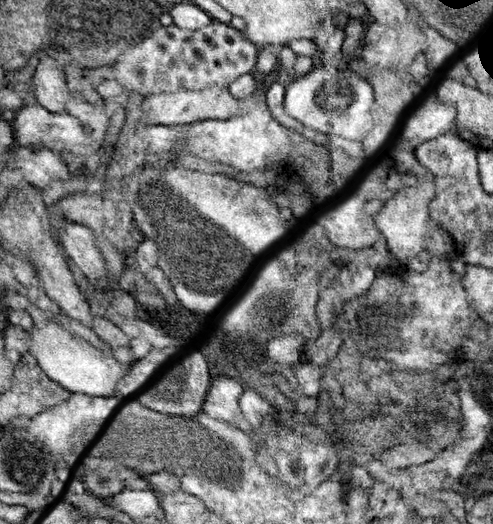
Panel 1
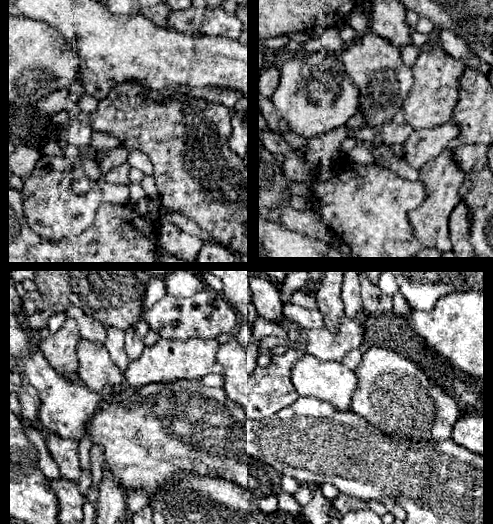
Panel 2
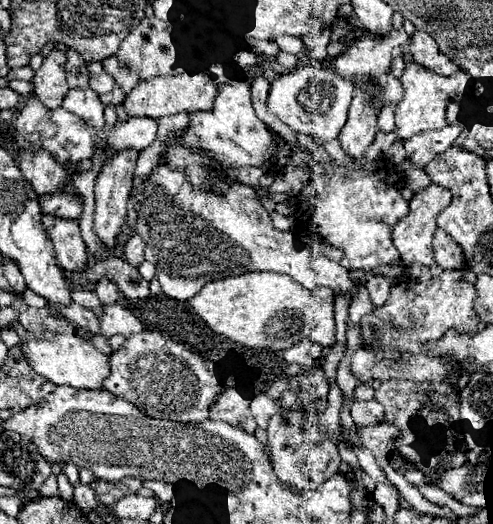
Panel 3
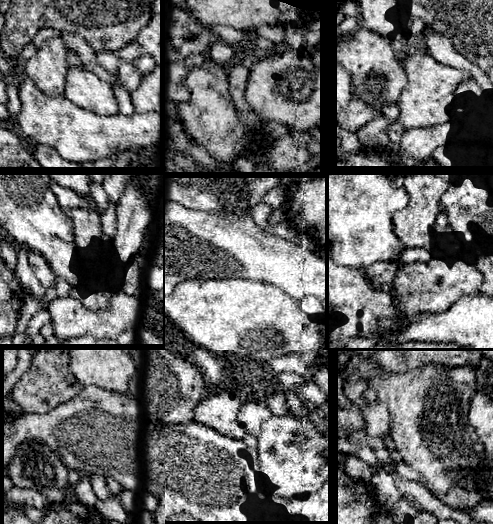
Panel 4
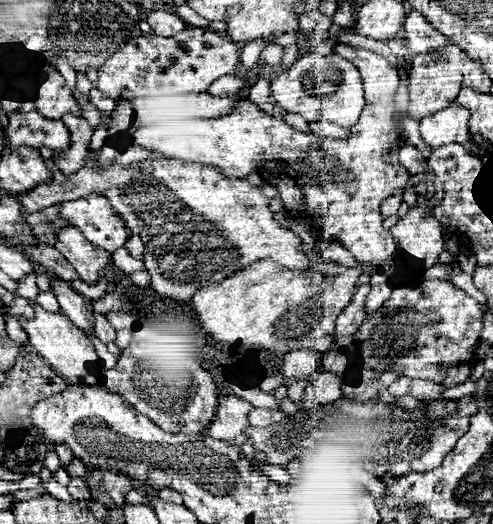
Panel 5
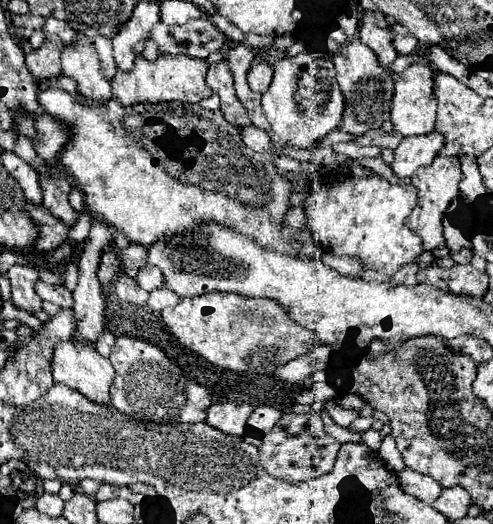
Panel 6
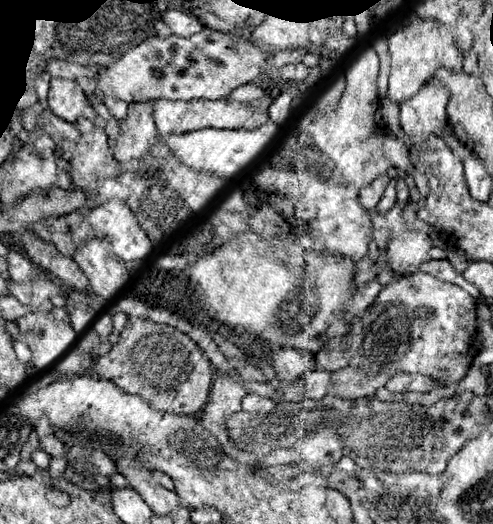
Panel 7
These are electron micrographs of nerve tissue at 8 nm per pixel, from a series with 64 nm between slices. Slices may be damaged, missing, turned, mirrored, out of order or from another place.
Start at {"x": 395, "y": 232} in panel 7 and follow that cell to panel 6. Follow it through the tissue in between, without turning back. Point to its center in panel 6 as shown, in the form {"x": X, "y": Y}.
{"x": 437, "y": 184}

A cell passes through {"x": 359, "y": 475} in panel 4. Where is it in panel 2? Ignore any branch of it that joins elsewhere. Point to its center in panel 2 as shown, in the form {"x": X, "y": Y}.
{"x": 118, "y": 194}

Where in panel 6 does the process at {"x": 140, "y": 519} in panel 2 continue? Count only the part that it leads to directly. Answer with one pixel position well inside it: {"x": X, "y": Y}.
{"x": 134, "y": 258}

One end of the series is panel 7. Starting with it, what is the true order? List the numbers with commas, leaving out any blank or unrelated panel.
7, 5, 1, 3, 4, 2, 6

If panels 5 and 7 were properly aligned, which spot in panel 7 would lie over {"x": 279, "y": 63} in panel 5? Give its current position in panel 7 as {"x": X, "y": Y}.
{"x": 302, "y": 81}

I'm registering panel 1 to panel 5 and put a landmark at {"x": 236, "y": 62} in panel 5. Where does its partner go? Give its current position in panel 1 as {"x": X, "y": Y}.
{"x": 256, "y": 62}

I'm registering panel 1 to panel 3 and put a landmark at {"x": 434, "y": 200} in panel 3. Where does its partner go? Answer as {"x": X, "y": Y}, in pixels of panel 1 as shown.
{"x": 425, "y": 187}

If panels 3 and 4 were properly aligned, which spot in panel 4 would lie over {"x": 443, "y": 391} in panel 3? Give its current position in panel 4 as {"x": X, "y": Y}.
{"x": 454, "y": 381}

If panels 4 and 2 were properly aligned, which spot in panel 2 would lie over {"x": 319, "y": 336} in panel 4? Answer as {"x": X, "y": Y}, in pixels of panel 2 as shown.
{"x": 88, "y": 70}

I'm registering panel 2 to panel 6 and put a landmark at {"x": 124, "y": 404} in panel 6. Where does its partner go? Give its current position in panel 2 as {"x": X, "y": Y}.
{"x": 370, "y": 416}

